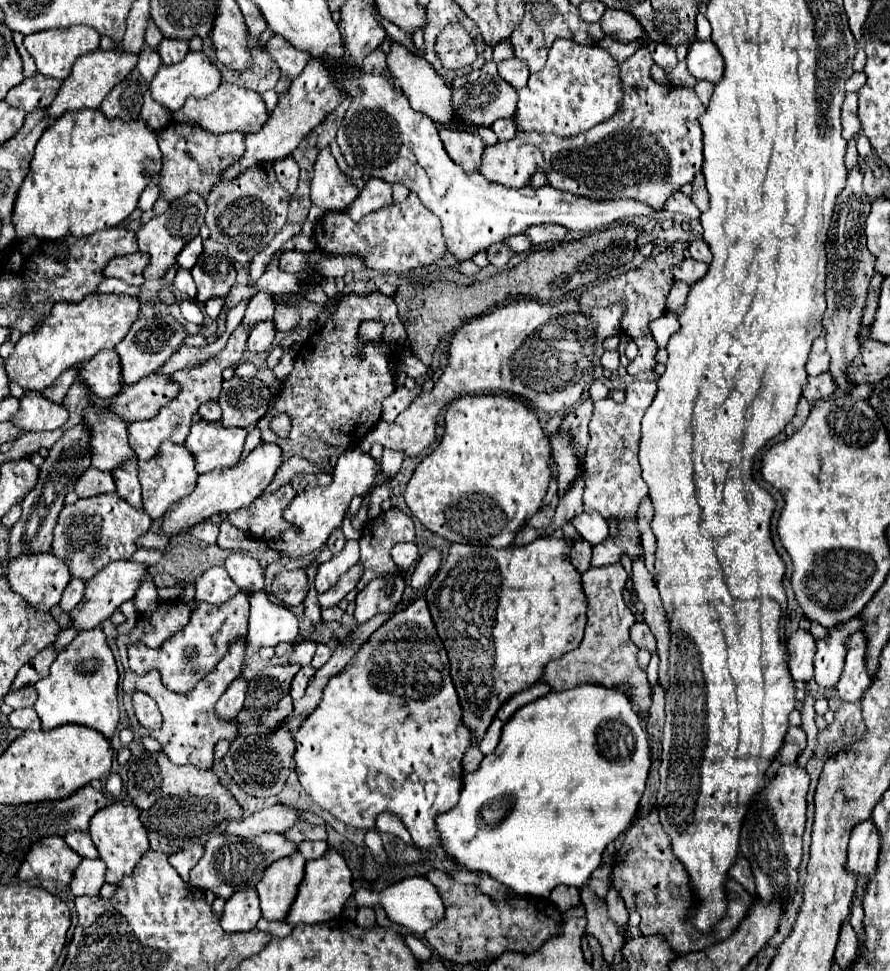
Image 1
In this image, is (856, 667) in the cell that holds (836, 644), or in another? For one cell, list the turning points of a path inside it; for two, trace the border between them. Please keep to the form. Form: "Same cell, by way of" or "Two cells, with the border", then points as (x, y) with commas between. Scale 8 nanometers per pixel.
Two cells, with the border (835, 688), (838, 684), (838, 681), (840, 680), (845, 665), (848, 637), (850, 635), (856, 634), (858, 631), (863, 630)

